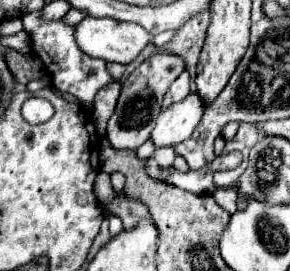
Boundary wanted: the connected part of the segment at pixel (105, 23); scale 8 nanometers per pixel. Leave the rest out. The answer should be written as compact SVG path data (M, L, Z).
M83 18L75 26L77 46L93 58L105 62L131 62L151 40L139 24L127 24L111 18Z

